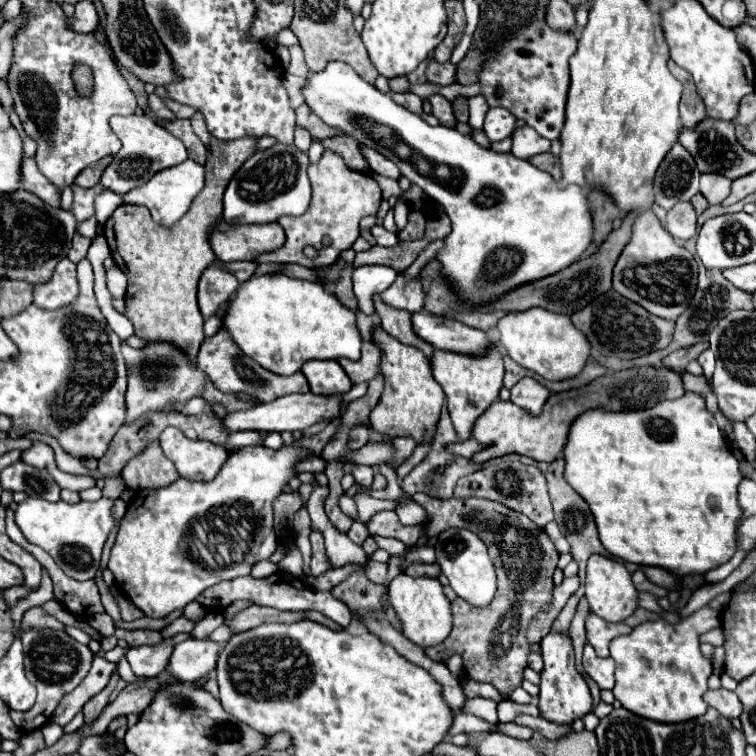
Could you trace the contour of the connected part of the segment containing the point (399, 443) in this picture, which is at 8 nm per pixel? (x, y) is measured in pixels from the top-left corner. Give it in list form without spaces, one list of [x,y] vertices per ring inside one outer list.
[[[395,438],[395,440],[391,442],[391,446],[395,446],[393,466],[395,466],[395,468],[401,466],[401,462],[411,456],[411,452],[415,450],[416,445],[415,440],[411,440],[411,438]]]

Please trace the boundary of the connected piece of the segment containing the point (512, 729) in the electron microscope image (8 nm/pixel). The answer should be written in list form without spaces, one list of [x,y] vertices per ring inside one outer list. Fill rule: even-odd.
[[[497,724],[501,732],[513,736],[513,738],[521,738],[521,740],[529,740],[533,736],[533,730],[531,728],[525,728],[525,726],[517,726],[517,724]]]

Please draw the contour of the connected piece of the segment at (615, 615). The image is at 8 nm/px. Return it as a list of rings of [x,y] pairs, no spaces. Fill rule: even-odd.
[[[593,554],[587,564],[587,580],[585,580],[585,596],[589,602],[589,610],[607,622],[623,622],[637,608],[637,590],[631,582],[631,574],[623,566],[623,562]]]

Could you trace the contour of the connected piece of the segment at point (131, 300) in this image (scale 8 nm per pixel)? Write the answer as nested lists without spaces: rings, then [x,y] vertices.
[[[199,112],[191,116],[191,126],[207,146],[209,156],[205,164],[205,188],[199,192],[199,196],[195,196],[187,214],[173,226],[163,228],[151,220],[151,214],[145,206],[121,204],[105,222],[103,236],[107,238],[115,264],[129,278],[125,294],[125,316],[133,322],[135,336],[145,342],[171,340],[171,344],[183,348],[183,352],[191,356],[191,364],[197,366],[197,352],[205,340],[203,316],[197,306],[197,282],[203,270],[215,262],[207,232],[221,218],[223,192],[241,164],[255,154],[257,138],[241,138],[231,142],[213,138],[207,132],[205,118]]]

